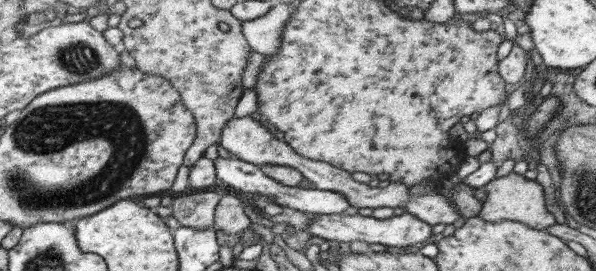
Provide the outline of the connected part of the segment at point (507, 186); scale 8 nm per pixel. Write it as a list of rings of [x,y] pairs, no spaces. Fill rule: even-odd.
[[[508,173],[502,178],[490,180],[484,187],[485,198],[478,217],[484,222],[511,221],[528,226],[533,230],[545,231],[555,224],[552,214],[545,208],[543,189],[535,181],[526,180],[522,174]]]

